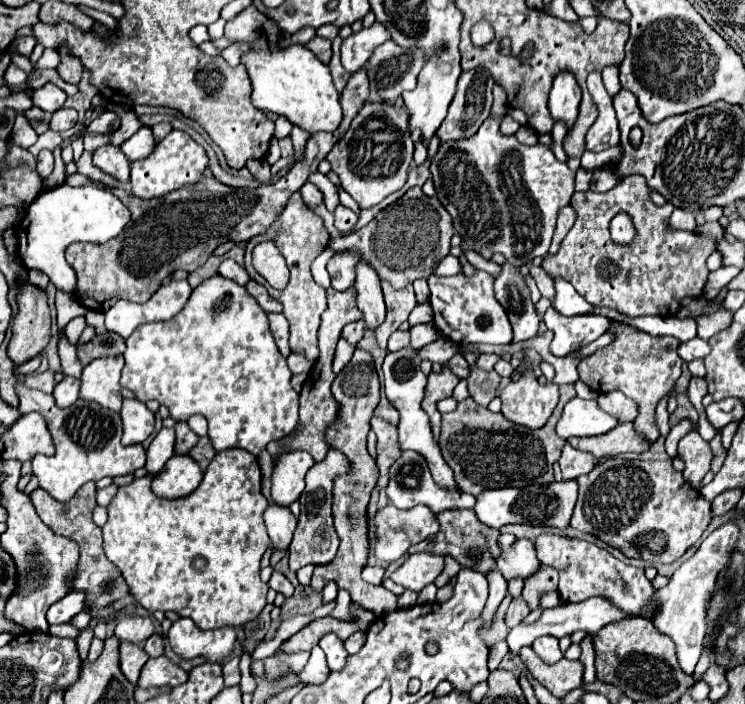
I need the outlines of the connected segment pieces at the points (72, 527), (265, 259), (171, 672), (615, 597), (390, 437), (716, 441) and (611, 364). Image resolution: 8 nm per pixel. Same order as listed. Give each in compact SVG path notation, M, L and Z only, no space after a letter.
M96 482L84 484L70 502L52 500L52 496L48 492L44 492L42 488L36 488L30 494L30 498L34 502L38 516L44 520L46 526L50 526L56 534L72 538L80 546L80 558L78 558L78 566L76 566L76 572L72 578L72 590L86 594L86 604L88 604L86 612L92 612L94 608L102 610L102 608L110 606L112 602L128 596L128 584L126 584L124 576L120 574L120 570L104 556L102 530L92 520L92 510L96 508Z
M273 240L259 243L252 253L252 264L272 288L286 288L289 282L290 270L284 256L278 256Z
M166 656L150 658L140 674L138 686L140 688L160 688L160 686L180 686L188 680L188 672L184 672L178 664L174 664Z
M542 534L536 538L536 552L542 564L552 566L560 572L560 598L562 602L582 602L590 596L602 596L612 600L622 612L628 614L644 614L644 618L652 618L656 612L656 588L646 578L642 568L628 566L622 560L614 558L608 550L598 548L586 540L566 538L558 534Z
M372 418L372 430L378 436L376 462L378 462L378 468L380 468L380 478L376 482L376 488L382 490L388 484L388 468L392 466L396 456L402 454L402 450L398 448L398 434L396 434L394 426L390 426L388 422L384 422L380 418Z
M718 430L718 434L710 440L710 448L712 448L712 454L714 454L714 460L712 460L712 472L716 474L716 472L720 472L722 462L724 462L724 458L726 458L726 450L724 450L724 446L722 446L720 430Z
M616 320L610 324L608 332L614 334L614 340L608 346L596 350L594 354L578 362L580 380L596 392L620 390L628 398L632 398L640 408L638 418L634 420L634 428L642 432L650 442L656 442L660 432L652 424L654 410L656 410L656 404L674 390L674 384L680 378L682 358L676 352L680 342L672 336L650 336L648 332L636 330L630 324L616 322Z

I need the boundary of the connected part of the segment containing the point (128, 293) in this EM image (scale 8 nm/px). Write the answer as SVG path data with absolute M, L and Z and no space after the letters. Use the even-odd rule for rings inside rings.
M366 66L360 72L354 72L344 88L340 104L344 108L342 124L336 132L318 132L312 134L304 148L304 158L296 162L286 176L268 186L258 188L232 188L216 178L202 178L196 186L180 188L170 192L164 198L138 200L136 196L126 196L122 188L112 188L112 194L118 196L128 210L132 212L130 224L106 244L72 244L68 248L68 264L78 274L78 292L76 298L90 310L104 310L110 300L124 298L132 302L146 302L158 288L164 278L174 270L192 272L202 266L214 248L226 240L250 240L258 234L266 234L268 228L278 220L288 198L302 188L312 172L318 170L318 164L326 158L332 146L346 134L352 118L360 106L368 100L370 84Z

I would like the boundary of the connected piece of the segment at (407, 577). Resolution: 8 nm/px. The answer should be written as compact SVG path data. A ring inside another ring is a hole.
M428 552L412 554L398 570L392 572L392 580L404 588L410 588L414 592L420 592L424 586L436 580L436 576L442 572L444 558Z

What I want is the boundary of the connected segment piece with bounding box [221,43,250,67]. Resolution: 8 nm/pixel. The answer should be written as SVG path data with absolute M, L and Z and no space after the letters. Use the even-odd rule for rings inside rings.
M232 43L221 52L221 56L229 65L234 67L240 64L242 54L248 52L248 50L250 50L248 44Z

